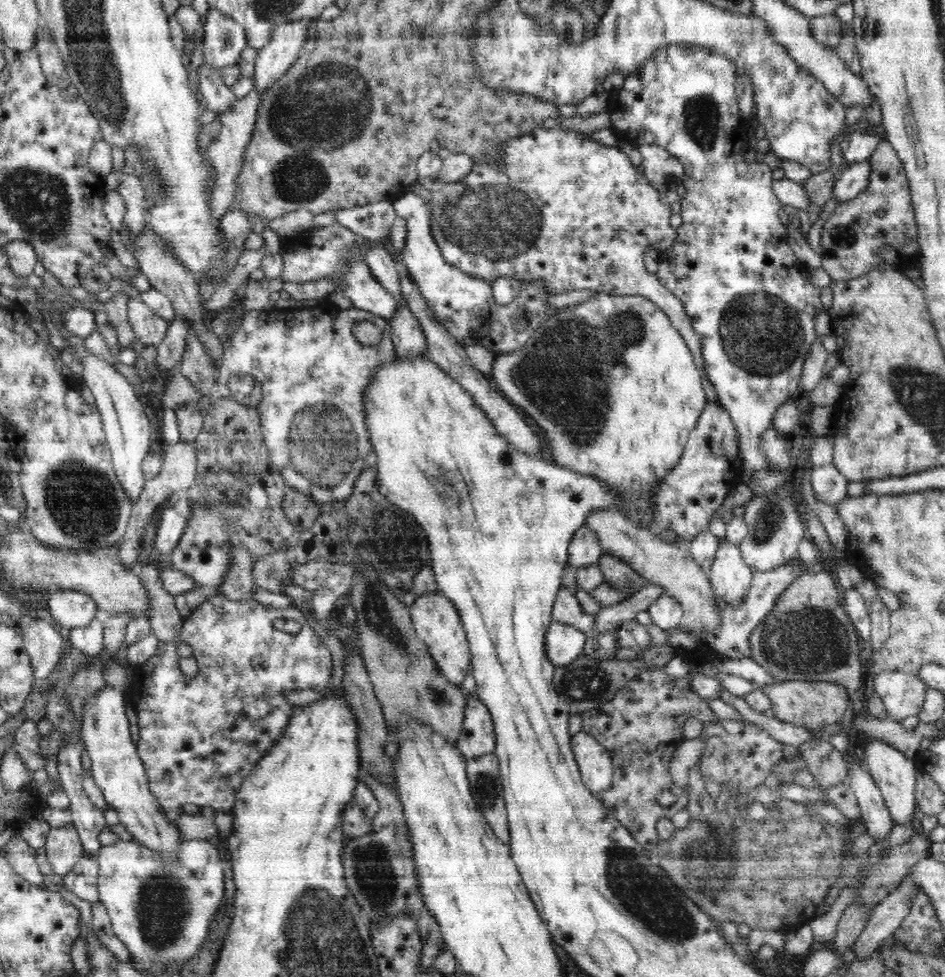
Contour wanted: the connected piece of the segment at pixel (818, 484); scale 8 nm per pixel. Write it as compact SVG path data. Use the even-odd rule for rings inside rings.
M833 464L811 467L810 484L818 502L834 505L847 495L849 480Z

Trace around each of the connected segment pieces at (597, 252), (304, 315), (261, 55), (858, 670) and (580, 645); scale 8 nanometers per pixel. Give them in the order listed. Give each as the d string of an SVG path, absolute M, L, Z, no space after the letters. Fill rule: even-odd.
M558 125L550 128L544 128L544 127L538 127L535 128L534 131L531 131L530 133L526 133L525 135L522 135L521 137L514 138L512 140L508 140L508 143L501 149L501 152L498 153L497 149L497 156L498 154L501 154L499 157L499 160L494 165L488 165L488 163L478 163L474 162L472 171L470 174L468 174L463 180L454 182L454 183L444 183L444 181L435 180L433 178L419 178L418 184L422 185L422 187L426 188L430 192L430 201L429 204L432 206L432 215L431 215L431 233L434 235L434 239L436 239L436 243L438 243L438 247L440 247L440 251L442 251L442 257L448 261L448 264L452 265L453 267L460 268L462 272L468 273L470 275L474 275L475 278L480 278L481 280L484 280L485 282L488 282L490 287L496 279L499 277L503 278L514 278L517 281L519 281L523 286L528 286L528 284L534 284L534 282L541 282L545 288L543 290L547 290L549 292L549 296L555 296L558 294L562 294L565 292L573 291L573 290L584 290L584 289L590 289L594 290L597 293L606 293L612 296L642 296L644 298L648 298L648 300L654 302L656 304L656 307L658 307L660 310L664 311L668 317L670 317L670 321L672 321L672 325L678 329L678 332L680 332L680 335L684 337L684 340L686 341L686 344L688 345L688 348L690 349L690 352L692 353L692 356L695 360L695 365L701 370L702 376L703 376L703 389L705 390L705 397L707 398L708 403L718 403L718 397L716 397L716 391L714 391L714 387L712 387L712 383L708 381L708 375L704 373L704 366L706 366L706 363L704 363L704 355L702 355L702 341L700 341L700 335L698 335L698 332L696 332L696 329L692 327L692 323L690 323L690 317L688 317L688 313L686 313L686 309L684 309L684 305L682 305L682 301L678 299L678 297L672 295L672 292L668 290L668 288L665 288L664 285L661 284L660 278L657 275L657 273L648 272L646 269L646 266L644 265L644 251L646 250L647 246L653 246L662 254L663 251L665 251L667 248L670 248L672 244L674 244L674 240L676 240L676 230L672 228L670 225L670 217L672 216L672 210L671 210L671 204L668 203L668 199L666 199L666 196L664 193L660 193L658 190L655 190L649 183L648 180L645 178L644 175L640 174L638 172L637 167L632 164L630 161L630 158L624 154L621 150L621 145L617 145L614 148L606 148L606 147L600 147L599 144L596 144L592 140L587 140L583 134L577 134L574 131L567 131L562 130L558 127Z
M235 303L218 311L211 321L211 332L218 335L223 345L219 377L213 384L211 400L213 402L232 396L228 389L228 378L232 374L252 376L255 384L261 386L261 401L257 411L260 413L262 438L272 466L276 467L278 476L284 477L287 487L314 497L321 512L324 512L330 509L331 501L343 502L352 494L360 471L372 460L373 446L366 429L363 396L375 370L382 362L396 358L391 326L384 317L358 307L324 310L307 304L300 310L282 309L282 316L276 314L274 320L266 320L262 311L256 316L256 310L248 310L243 314L238 328L232 331L228 324L234 310L238 310ZM358 320L368 320L380 328L382 340L376 346L365 347L355 342L350 330Z
M308 19L277 24L267 45L257 51L252 83L260 98L263 90L274 84L299 58L310 24Z
M822 569L799 576L778 598L774 608L750 636L751 659L774 676L775 682L806 680L838 683L846 688L849 699L858 696L864 686L864 655L858 646L859 635L840 600L841 588L836 586L832 573Z
M552 622L546 632L546 655L555 666L568 666L584 656L588 634L568 624Z

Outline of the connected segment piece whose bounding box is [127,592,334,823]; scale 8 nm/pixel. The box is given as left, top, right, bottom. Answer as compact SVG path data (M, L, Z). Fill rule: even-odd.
M218 592L214 596L210 596L200 604L192 614L183 621L181 636L179 637L181 644L192 646L194 657L198 661L199 672L197 676L185 676L178 667L178 651L176 651L176 643L161 642L157 648L157 652L142 666L134 667L133 680L128 690L128 700L131 702L132 708L138 716L139 739L137 743L137 751L146 770L148 778L148 788L152 794L158 799L159 805L165 816L173 823L179 814L184 813L183 804L196 804L200 806L211 806L214 811L231 814L231 810L236 802L236 791L240 788L244 777L252 772L252 768L259 764L260 760L266 756L268 749L280 739L280 733L287 727L292 711L296 706L290 706L287 699L288 692L313 690L320 694L330 694L330 680L332 680L334 660L330 650L323 644L323 641L316 636L314 630L310 628L304 613L298 607L272 608L258 603L256 599L250 599L246 602L238 602L228 599L228 597ZM276 620L294 620L300 624L300 632L296 634L288 634L284 630L274 628Z

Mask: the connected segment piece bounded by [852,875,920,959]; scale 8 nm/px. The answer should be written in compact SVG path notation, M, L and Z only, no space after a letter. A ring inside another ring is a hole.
M906 875L901 883L876 906L867 925L853 944L854 959L865 959L879 949L880 944L889 941L900 928L902 920L910 915L913 904L912 896L916 896L919 886Z

